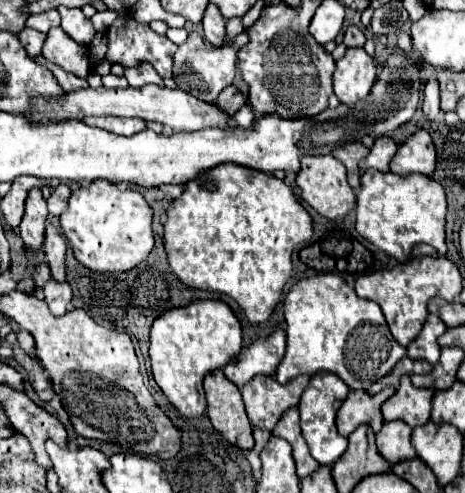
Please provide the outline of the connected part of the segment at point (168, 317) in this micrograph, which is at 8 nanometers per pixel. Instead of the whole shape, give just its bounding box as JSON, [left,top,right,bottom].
[149,300,241,418]

